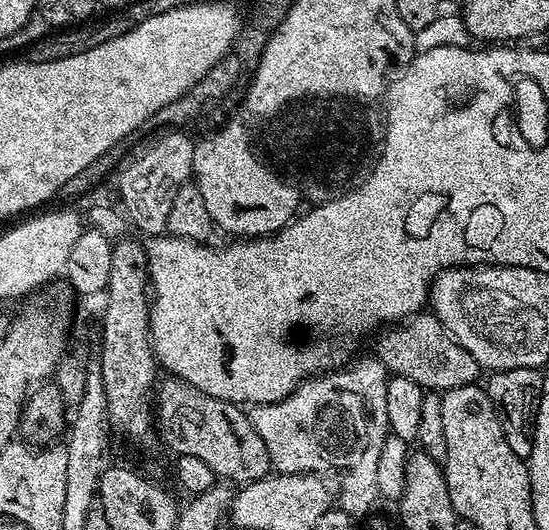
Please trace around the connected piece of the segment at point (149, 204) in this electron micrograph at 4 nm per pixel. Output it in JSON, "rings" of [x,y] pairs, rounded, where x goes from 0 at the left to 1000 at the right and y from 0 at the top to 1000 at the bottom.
{"rings":[[[301,240],[281,245],[282,251],[260,260],[253,270],[239,274],[230,292],[215,306],[206,328],[213,364],[224,383],[222,392],[233,419],[270,447],[295,445],[302,438],[308,392],[315,383],[317,360],[350,336],[352,285],[355,272],[350,258],[337,255],[335,245]]]}

